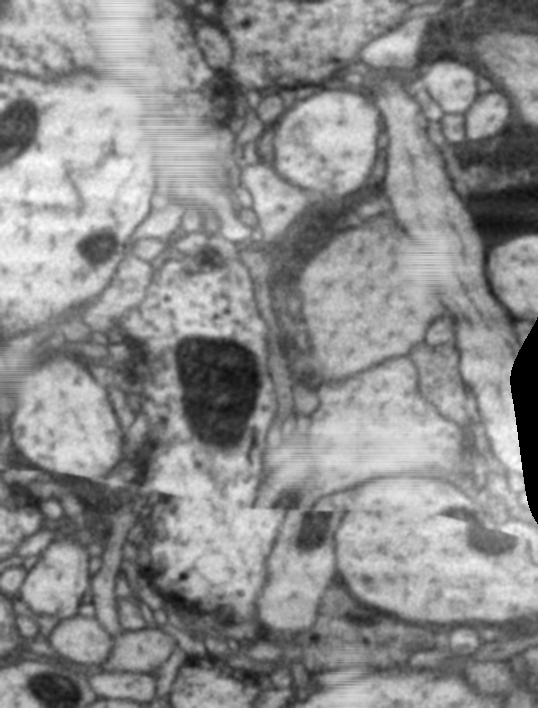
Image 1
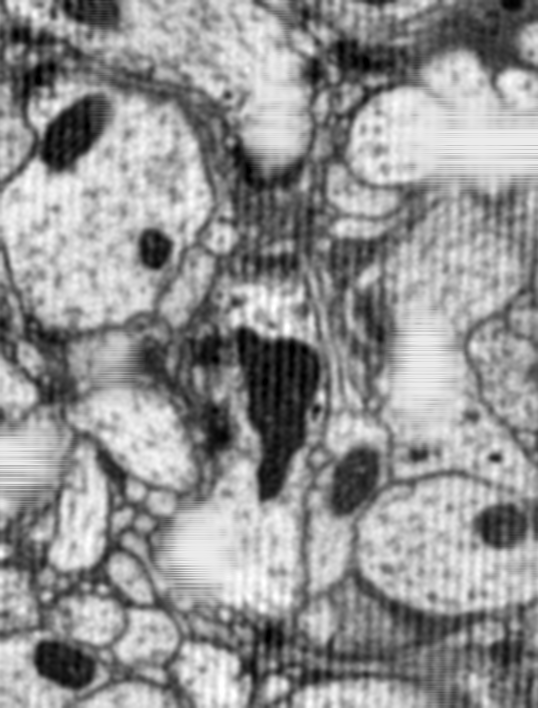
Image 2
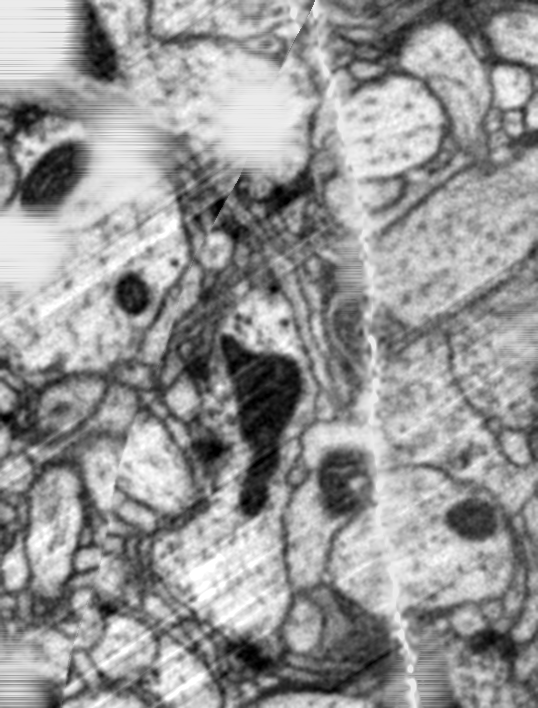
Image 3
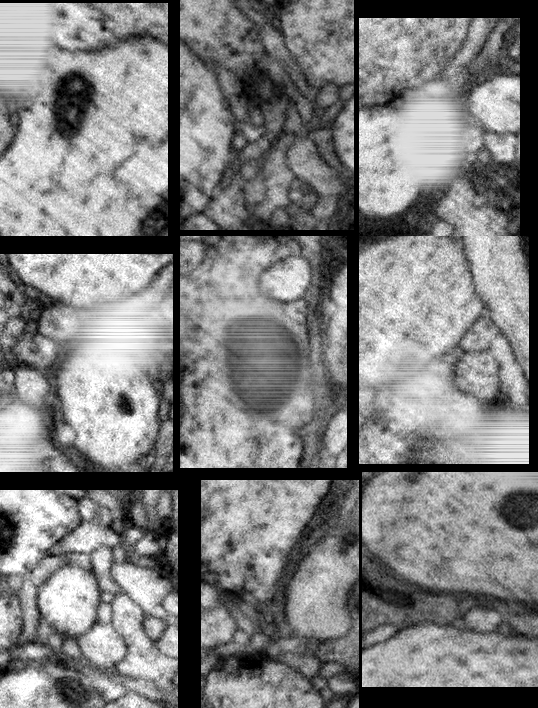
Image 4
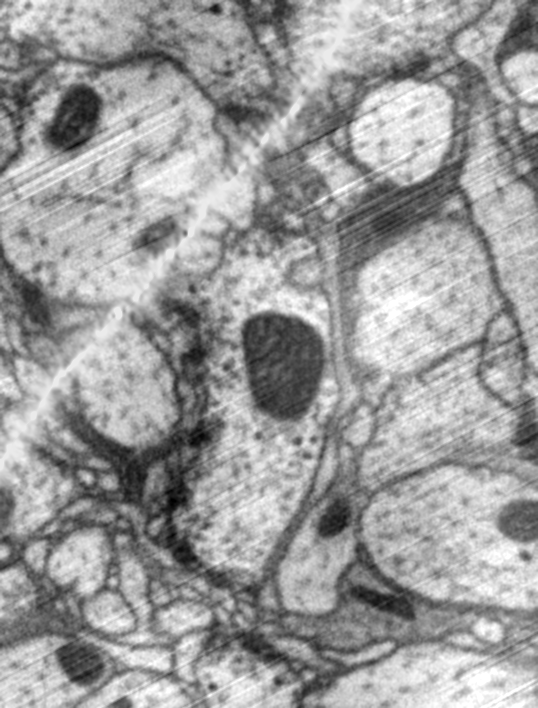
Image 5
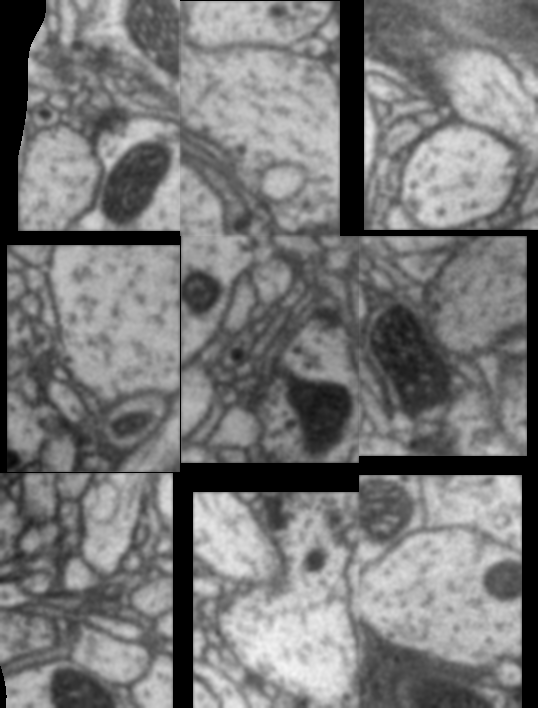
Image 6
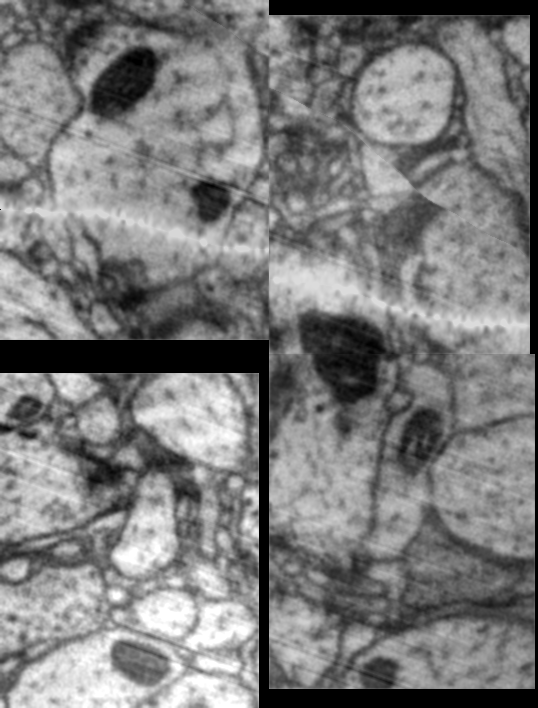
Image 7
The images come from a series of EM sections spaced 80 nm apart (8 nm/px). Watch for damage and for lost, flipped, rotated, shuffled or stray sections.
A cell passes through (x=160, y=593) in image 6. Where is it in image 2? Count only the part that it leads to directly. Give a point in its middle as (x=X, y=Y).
(x=125, y=572)

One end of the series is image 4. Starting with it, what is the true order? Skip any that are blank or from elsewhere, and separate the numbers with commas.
4, 5, 1, 7, 2, 3, 6

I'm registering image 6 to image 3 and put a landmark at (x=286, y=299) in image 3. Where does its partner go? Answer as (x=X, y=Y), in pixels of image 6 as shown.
(x=340, y=324)

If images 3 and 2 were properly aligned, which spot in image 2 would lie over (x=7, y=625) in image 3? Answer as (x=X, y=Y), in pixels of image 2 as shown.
(x=39, y=587)

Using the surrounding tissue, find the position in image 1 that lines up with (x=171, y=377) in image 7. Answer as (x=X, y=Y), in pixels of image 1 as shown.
(x=50, y=399)

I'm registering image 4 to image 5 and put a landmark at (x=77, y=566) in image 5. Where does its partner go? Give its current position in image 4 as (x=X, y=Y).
(x=68, y=594)

